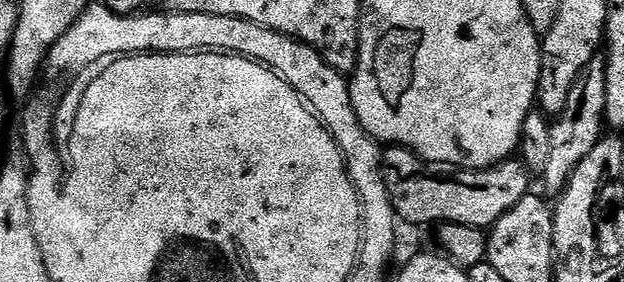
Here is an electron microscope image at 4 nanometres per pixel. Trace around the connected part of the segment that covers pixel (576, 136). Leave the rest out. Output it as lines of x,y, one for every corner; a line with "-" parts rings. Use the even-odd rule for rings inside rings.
597,54
578,74
578,78
574,78
570,94
566,97
566,108
551,121
550,155
546,161
546,170
542,173
545,188
543,191
549,197
559,198
564,195
566,186
574,170
578,170
582,158
586,158
586,154
590,154
590,150
598,146
598,142
606,132
605,110
606,60
603,55

